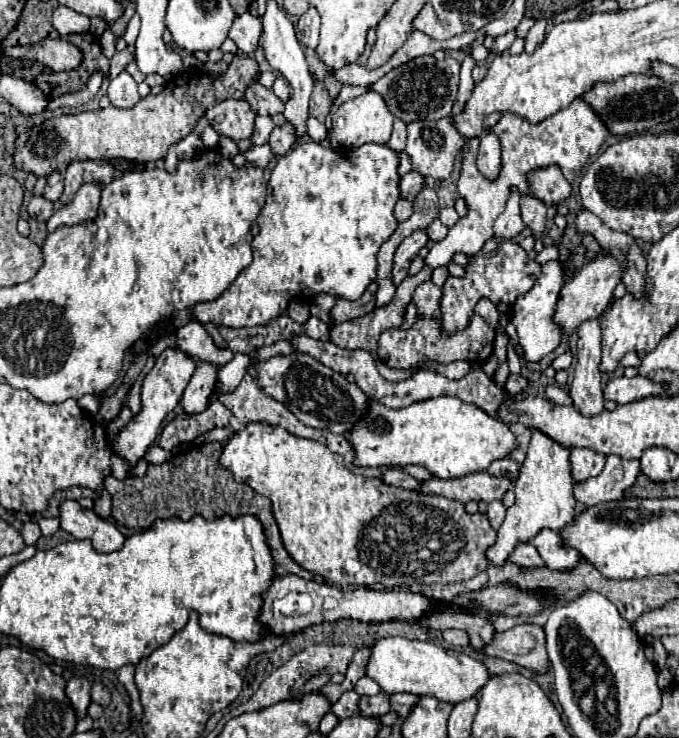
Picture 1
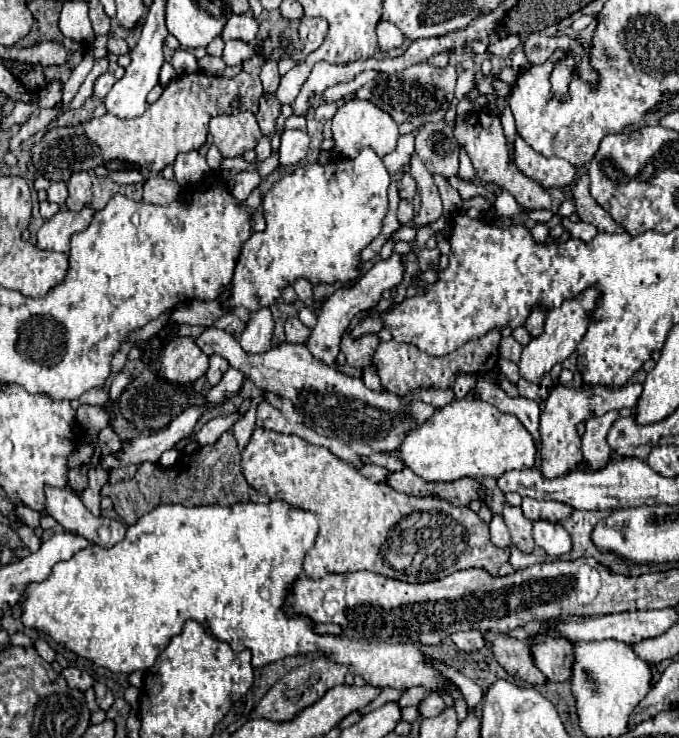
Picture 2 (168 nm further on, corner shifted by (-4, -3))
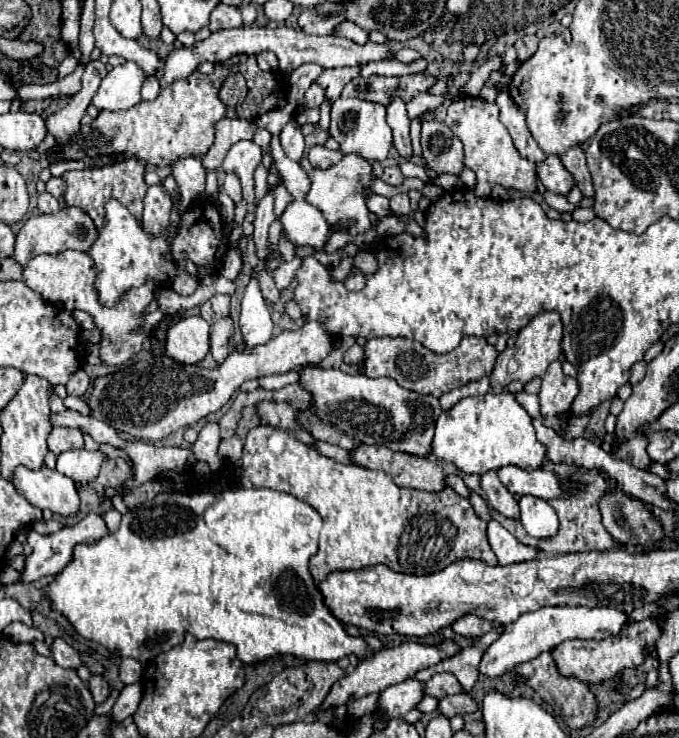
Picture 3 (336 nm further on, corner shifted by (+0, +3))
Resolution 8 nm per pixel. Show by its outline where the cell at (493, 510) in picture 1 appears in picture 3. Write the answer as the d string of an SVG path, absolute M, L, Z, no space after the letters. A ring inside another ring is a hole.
M496 520L488 522L488 542L498 556L498 564L516 564L524 560L532 560L538 556L536 548L528 548L518 544L518 540Z

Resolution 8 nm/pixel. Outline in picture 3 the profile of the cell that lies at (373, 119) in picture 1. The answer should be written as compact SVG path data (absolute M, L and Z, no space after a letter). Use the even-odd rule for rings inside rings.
M338 98L332 104L330 136L340 144L342 154L356 154L368 162L386 160L386 156L394 144L390 126L386 122L386 106L368 102L368 100L360 100L360 98L354 98L354 100Z

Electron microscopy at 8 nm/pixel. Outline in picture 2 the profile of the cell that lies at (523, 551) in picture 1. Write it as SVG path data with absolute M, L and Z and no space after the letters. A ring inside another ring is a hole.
M504 502L502 518L512 534L512 544L516 544L522 552L534 550L534 538L532 538L532 522L522 514L520 506L510 506Z

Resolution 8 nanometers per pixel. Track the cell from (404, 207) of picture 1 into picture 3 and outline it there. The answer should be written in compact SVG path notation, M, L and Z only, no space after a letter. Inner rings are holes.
M396 194L390 198L390 210L396 212L396 214L402 214L402 216L408 216L412 210L410 210L410 200L408 200L408 194Z

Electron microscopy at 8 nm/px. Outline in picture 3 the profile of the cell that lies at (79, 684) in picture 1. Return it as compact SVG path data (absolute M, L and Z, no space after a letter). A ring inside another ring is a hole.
M54 640L54 646L52 646L52 658L56 660L56 664L58 666L62 666L62 668L80 668L82 666L82 658L80 658L80 654L72 648L72 646L68 646L64 640Z

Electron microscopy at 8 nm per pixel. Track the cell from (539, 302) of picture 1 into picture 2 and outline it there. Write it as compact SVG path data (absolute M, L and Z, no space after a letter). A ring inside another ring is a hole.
M534 308L532 314L526 320L526 330L530 332L530 336L540 336L544 330L544 320L546 320L546 310L542 308Z

